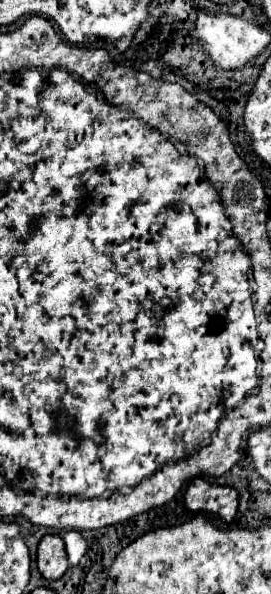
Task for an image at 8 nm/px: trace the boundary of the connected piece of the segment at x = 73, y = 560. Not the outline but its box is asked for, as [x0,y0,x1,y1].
[63,531,87,567]

